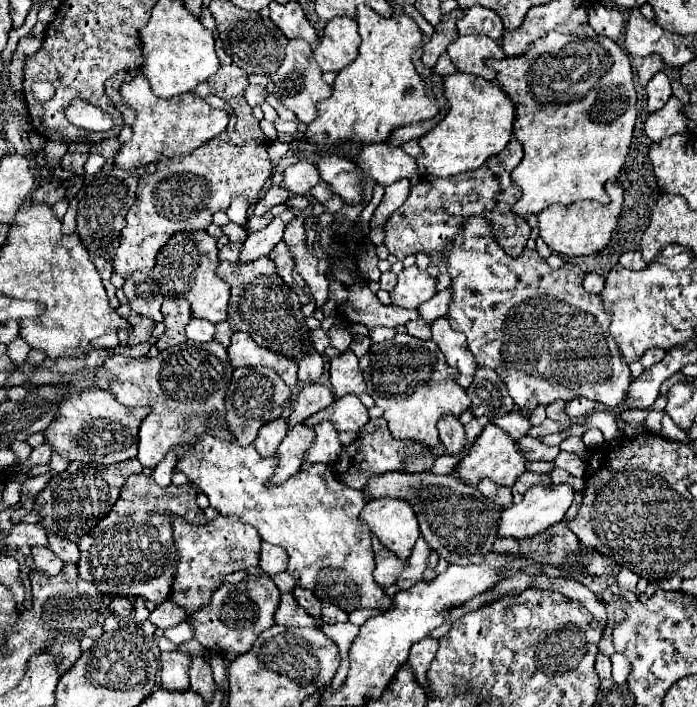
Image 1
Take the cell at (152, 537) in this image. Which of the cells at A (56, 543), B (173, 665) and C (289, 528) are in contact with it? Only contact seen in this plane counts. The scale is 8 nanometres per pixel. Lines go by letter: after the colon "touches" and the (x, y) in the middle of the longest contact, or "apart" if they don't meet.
A: touches (79, 551)
B: apart
C: touches (194, 486)

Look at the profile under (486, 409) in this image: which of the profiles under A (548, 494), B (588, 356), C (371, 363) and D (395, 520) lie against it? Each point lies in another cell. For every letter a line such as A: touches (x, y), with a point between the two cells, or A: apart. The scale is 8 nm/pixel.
A: apart
B: touches (502, 382)
C: touches (468, 397)
D: apart

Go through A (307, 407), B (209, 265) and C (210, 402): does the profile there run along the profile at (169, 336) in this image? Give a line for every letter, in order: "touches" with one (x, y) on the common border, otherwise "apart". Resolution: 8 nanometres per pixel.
A: apart
B: touches (170, 297)
C: touches (173, 345)

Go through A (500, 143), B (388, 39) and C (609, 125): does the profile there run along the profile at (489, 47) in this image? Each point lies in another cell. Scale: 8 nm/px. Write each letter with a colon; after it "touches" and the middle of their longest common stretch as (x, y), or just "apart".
A: touches (475, 75)
B: apart
C: touches (492, 67)

